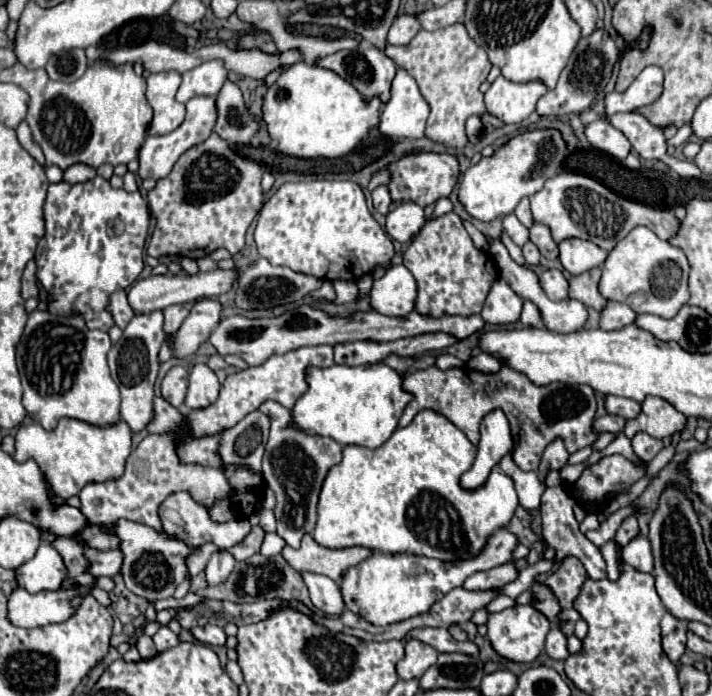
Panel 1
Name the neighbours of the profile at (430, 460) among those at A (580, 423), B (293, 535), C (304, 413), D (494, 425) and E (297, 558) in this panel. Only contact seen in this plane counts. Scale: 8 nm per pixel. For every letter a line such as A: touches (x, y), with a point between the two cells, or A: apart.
A: touches (446, 419)
B: touches (321, 487)
C: touches (371, 447)
D: touches (468, 469)
E: touches (339, 547)

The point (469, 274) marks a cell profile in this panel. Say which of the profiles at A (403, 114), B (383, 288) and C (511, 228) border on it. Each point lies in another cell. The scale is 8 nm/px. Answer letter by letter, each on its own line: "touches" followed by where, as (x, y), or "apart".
A: apart
B: touches (416, 283)
C: apart

